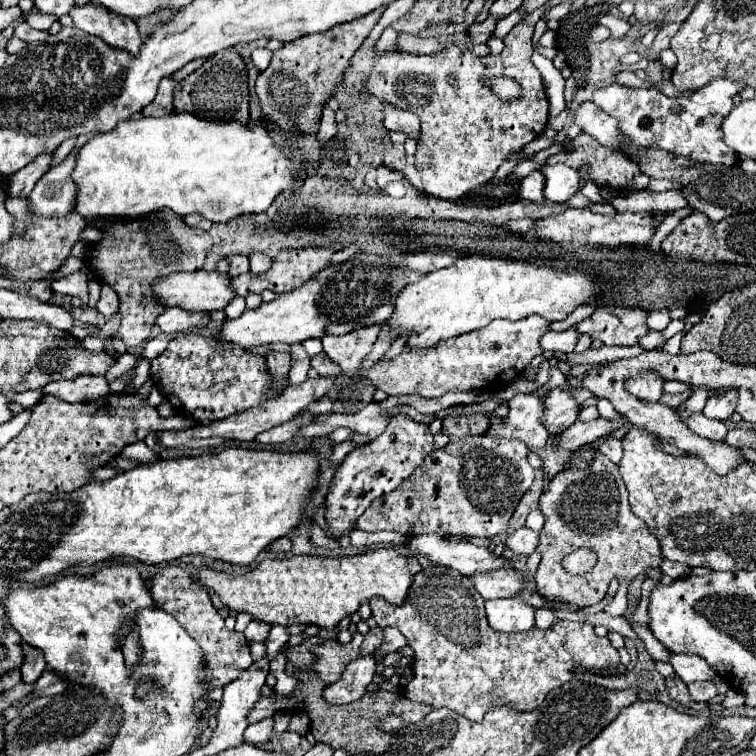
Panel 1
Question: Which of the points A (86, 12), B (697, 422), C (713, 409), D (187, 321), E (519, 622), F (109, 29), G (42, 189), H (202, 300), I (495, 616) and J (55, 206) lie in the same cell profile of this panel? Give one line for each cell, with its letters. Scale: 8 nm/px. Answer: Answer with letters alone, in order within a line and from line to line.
A F
B
C
D
E I
G J
H

